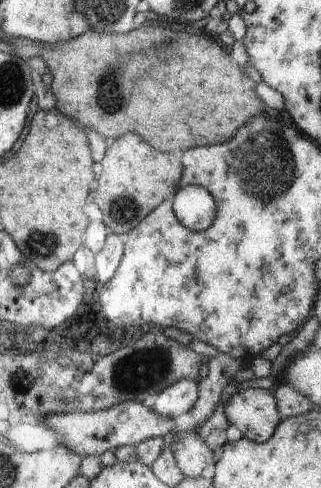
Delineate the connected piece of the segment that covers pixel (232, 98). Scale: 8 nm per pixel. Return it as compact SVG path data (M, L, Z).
M140 26L140 28L128 31L128 34L122 34L122 36L118 36L118 34L96 34L96 32L88 31L72 39L54 44L40 44L38 41L30 42L30 39L22 40L20 52L24 56L26 56L26 52L32 54L32 56L40 54L40 57L45 60L47 68L53 76L53 83L50 89L57 98L56 109L61 113L75 119L84 128L88 127L97 130L106 139L117 139L122 137L123 134L131 132L138 133L152 148L162 153L181 154L186 149L191 149L192 147L202 147L208 146L208 144L220 144L220 142L229 141L236 134L236 130L246 125L252 117L269 113L264 101L254 90L256 83L246 75L244 69L230 62L228 52L224 52L218 42L214 42L212 38L200 36L200 34L186 34L186 32L178 32L178 30L170 30L170 28L160 28L160 26Z

